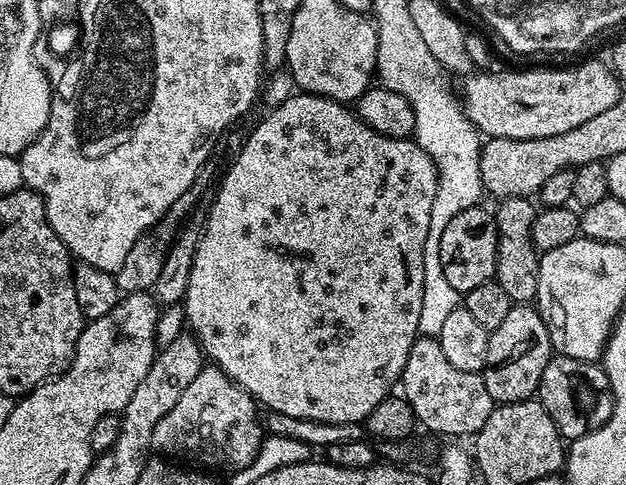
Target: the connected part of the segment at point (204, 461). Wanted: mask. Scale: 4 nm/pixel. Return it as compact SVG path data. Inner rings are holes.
M204 366L197 378L189 382L185 394L177 398L177 406L173 406L173 410L169 410L169 414L157 422L151 439L152 449L164 457L178 458L208 469L247 468L257 458L259 446L265 437L260 421L255 421L255 408L256 400L243 387L233 383L219 368Z

